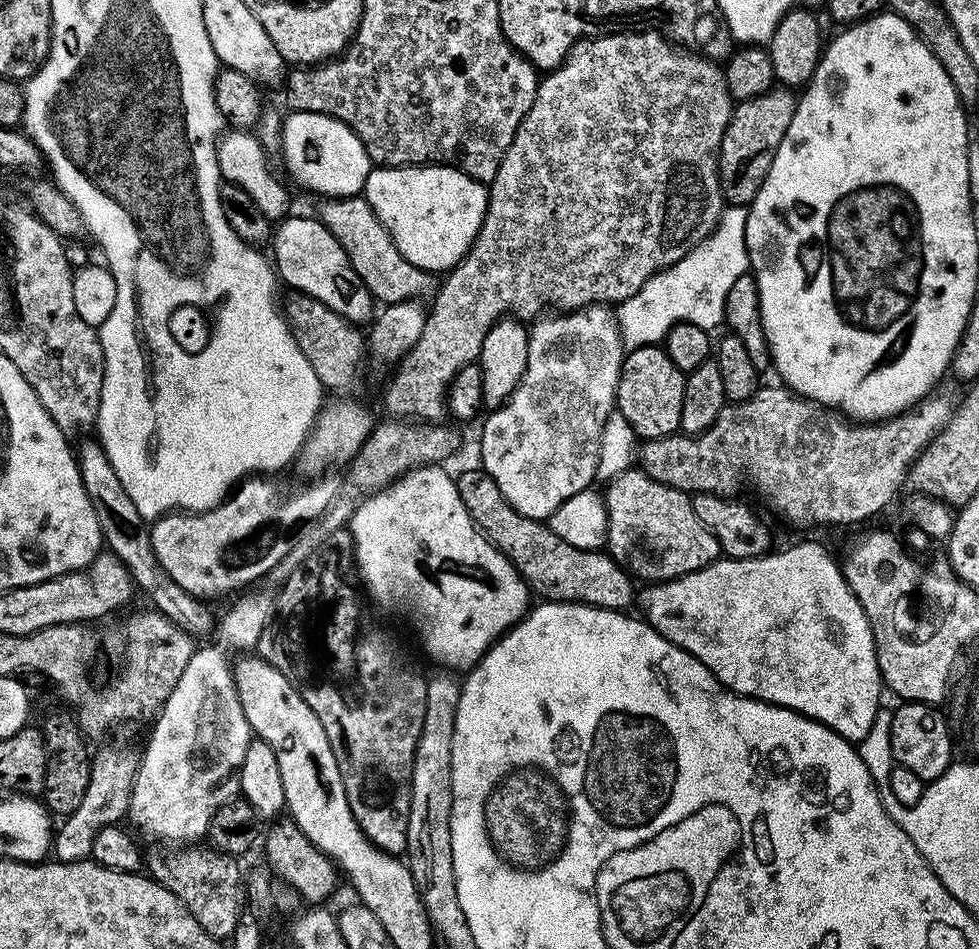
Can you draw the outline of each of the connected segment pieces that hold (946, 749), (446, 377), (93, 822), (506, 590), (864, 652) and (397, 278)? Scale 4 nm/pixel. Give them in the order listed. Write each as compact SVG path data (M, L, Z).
M897 703L888 726L888 748L896 764L914 770L918 778L931 782L939 778L954 762L952 756L952 732L948 729L948 720L940 713L939 707L931 704Z
M625 30L576 41L568 52L568 57L545 76L548 77L539 81L534 102L524 115L524 121L518 126L512 145L508 147L498 166L496 176L490 181L488 212L471 250L443 277L435 293L436 305L430 308L428 324L424 327L422 338L418 338L414 347L400 359L397 367L400 369L393 374L392 381L384 392L384 404L388 407L389 417L411 418L416 422L443 421L444 414L446 416L446 401L454 381L464 367L479 361L482 342L486 334L490 334L497 320L509 316L528 322L547 313L551 304L556 310L589 308L592 304L618 306L624 300L638 294L638 290L646 286L651 276L674 266L684 256L697 251L716 231L716 226L722 219L725 198L720 188L718 157L724 131L732 117L734 101L728 93L728 83L724 81L724 73L719 63L673 46L659 31Z
M100 752L95 753L91 761L90 782L86 786L86 794L78 810L63 821L64 824L54 832L54 856L62 864L87 860L92 855L94 838L101 828L116 826L120 819L128 816L128 807L132 797L132 787L136 771L140 765L140 756L132 752Z
M425 464L422 468L416 468L413 472L407 472L401 476L399 480L395 480L393 484L375 492L373 496L366 497L354 510L350 521L350 531L352 534L352 546L354 549L354 572L360 575L360 580L364 583L364 588L381 604L384 608L393 608L396 612L404 612L408 607L413 608L412 624L416 628L420 628L420 640L424 643L424 648L436 660L441 660L443 667L448 670L457 670L456 668L471 669L479 664L484 653L504 635L508 629L519 624L529 611L528 596L530 597L530 589L525 580L520 576L515 566L503 556L499 550L488 541L487 536L476 527L475 522L470 518L470 514L466 510L466 506L462 502L462 498L456 489L456 481L444 469L444 466L435 464Z
M804 540L785 552L773 550L766 556L758 558L746 558L745 560L730 560L718 558L705 568L699 568L697 572L688 572L676 580L652 582L638 592L638 608L646 614L646 619L652 627L657 628L670 642L674 642L682 650L686 650L698 662L702 662L713 672L717 680L730 692L736 692L740 696L751 696L753 700L764 700L767 704L776 704L779 708L789 708L791 712L797 712L800 716L808 716L825 724L830 730L834 730L842 738L853 742L859 742L870 734L870 726L874 726L876 713L881 711L880 692L882 693L882 681L878 670L878 658L876 657L876 643L872 637L872 627L858 602L858 598L850 590L850 586L844 577L843 567L819 544L816 540Z
M363 195L324 198L319 203L318 219L326 226L326 230L330 230L330 234L334 234L334 238L338 238L342 250L346 250L346 258L350 258L358 278L362 278L366 290L370 290L373 301L380 303L381 300L381 305L387 306L403 300L420 300L428 291L431 293L437 287L438 280L433 273L425 272L423 268L414 266L400 253L398 246L392 241L392 236L385 230L383 222L376 217L375 210L368 205L368 201L364 199Z

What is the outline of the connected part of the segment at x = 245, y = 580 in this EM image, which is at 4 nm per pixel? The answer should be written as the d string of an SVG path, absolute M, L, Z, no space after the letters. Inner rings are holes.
M256 474L251 478L245 478L236 485L234 491L227 500L223 500L216 508L205 512L169 512L161 516L159 520L151 525L152 545L154 554L182 590L186 590L192 596L209 598L208 596L224 596L227 592L237 593L239 590L247 589L255 585L255 580L260 580L269 575L286 554L290 554L297 547L296 544L304 536L308 527L315 525L323 517L324 512L334 502L334 498L340 489L340 480L325 474L319 478L309 479L308 484L300 484L296 492L284 496L284 488L275 484L275 479L265 478Z

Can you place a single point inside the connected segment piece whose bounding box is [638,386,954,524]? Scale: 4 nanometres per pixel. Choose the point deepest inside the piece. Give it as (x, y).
(815, 465)

